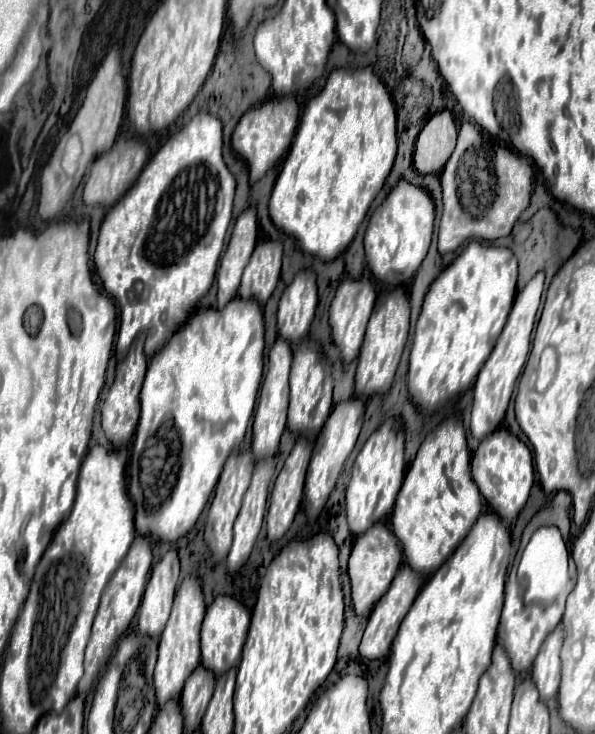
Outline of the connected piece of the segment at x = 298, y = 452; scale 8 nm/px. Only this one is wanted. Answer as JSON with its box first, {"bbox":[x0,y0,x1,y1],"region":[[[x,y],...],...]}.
{"bbox":[265,442,311,542],"region":[[[297,442],[289,458],[285,460],[283,470],[277,476],[265,520],[269,542],[283,538],[283,534],[289,530],[289,526],[295,520],[295,514],[303,498],[303,482],[309,460],[311,460],[311,444]]]}

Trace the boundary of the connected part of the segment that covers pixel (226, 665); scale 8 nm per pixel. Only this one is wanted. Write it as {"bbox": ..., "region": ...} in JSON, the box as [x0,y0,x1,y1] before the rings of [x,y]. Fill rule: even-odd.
{"bbox":[201,594,251,678],"region":[[[225,594],[217,596],[215,602],[207,608],[203,628],[201,628],[201,664],[203,668],[219,678],[225,672],[229,672],[233,666],[239,666],[243,644],[249,632],[249,624],[251,624],[251,612],[241,602]]]}

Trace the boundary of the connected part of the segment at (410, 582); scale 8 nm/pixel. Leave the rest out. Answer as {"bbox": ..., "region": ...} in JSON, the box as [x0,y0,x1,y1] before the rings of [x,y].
{"bbox":[359,566,423,660],"region":[[[403,566],[397,572],[393,584],[385,592],[385,596],[375,604],[375,608],[373,608],[373,612],[369,616],[369,624],[365,628],[365,634],[363,634],[363,640],[361,640],[361,648],[359,648],[363,658],[367,658],[367,660],[377,660],[377,658],[385,660],[389,656],[391,642],[393,642],[393,638],[395,638],[395,634],[399,630],[399,624],[405,618],[407,610],[411,608],[421,584],[423,584],[423,578],[419,578],[419,574],[411,574],[411,570],[407,570],[407,566]]]}

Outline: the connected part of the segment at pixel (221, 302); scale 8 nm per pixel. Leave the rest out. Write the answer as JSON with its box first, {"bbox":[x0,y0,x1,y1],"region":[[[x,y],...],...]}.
{"bbox":[217,210,257,310],"region":[[[245,210],[233,228],[229,246],[221,258],[219,272],[217,272],[217,306],[223,310],[239,290],[241,274],[255,250],[257,244],[257,218],[255,210]]]}

